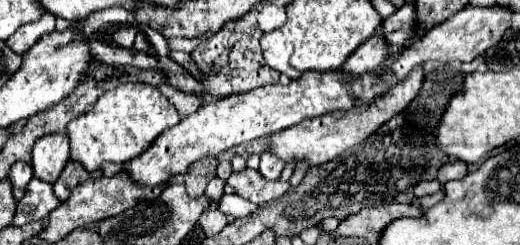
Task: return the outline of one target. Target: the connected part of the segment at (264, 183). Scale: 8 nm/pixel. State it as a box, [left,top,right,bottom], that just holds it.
[226,168,290,206]

